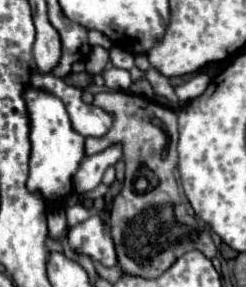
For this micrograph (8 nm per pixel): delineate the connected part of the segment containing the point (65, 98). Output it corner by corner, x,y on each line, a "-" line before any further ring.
33,67
31,71
31,85
37,89
45,89
53,93
55,97
59,97
65,103
73,129
83,137
103,137
115,121
115,115
111,115
109,111
83,103
81,89
67,85
63,79
51,73
43,75
37,67

